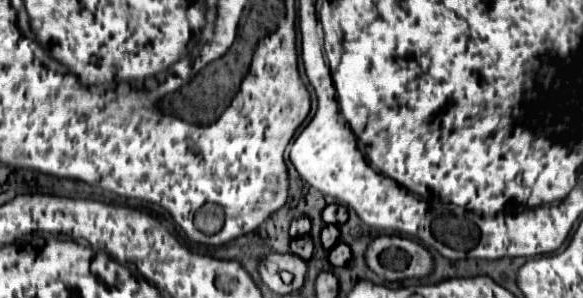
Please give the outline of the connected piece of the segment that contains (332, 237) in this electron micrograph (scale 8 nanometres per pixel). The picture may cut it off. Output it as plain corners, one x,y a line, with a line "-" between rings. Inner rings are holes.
333,224
325,226
325,228
321,230
321,244
323,244
323,248
325,248
325,250
331,250
337,242
339,242
339,228
333,226

